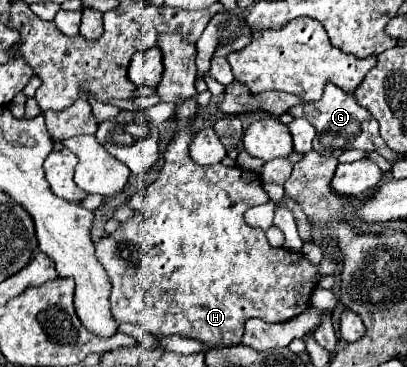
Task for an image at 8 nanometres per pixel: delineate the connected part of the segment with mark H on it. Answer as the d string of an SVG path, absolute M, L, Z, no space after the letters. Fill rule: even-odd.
M162 35L158 47L164 53L164 73L156 93L160 101L176 105L176 133L164 151L164 167L160 169L158 179L130 199L128 205L132 207L134 217L120 223L112 235L96 241L96 259L102 263L112 283L110 309L116 321L140 325L144 331L158 337L180 335L194 339L204 343L208 351L236 347L242 341L246 319L260 317L268 323L278 323L302 313L308 307L310 293L318 281L316 277L332 275L336 265L330 257L324 257L322 263L314 267L302 253L298 257L282 247L272 247L262 229L250 227L244 221L246 209L270 201L258 173L240 167L224 167L222 163L202 167L192 161L188 147L196 133L194 121L198 111L198 93L194 87L196 47L180 35Z

